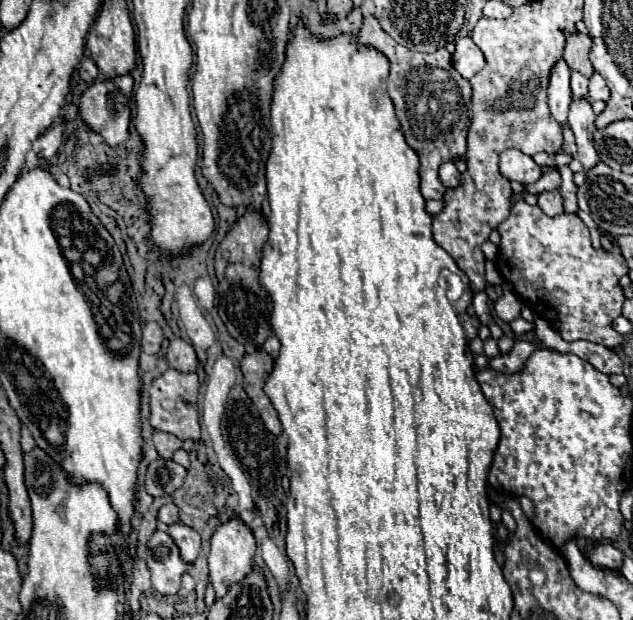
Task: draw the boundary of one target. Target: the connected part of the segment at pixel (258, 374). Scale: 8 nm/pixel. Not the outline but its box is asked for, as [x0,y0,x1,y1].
[240,351,282,437]

